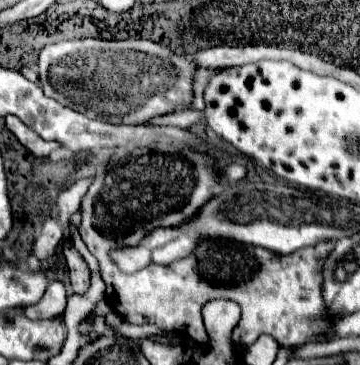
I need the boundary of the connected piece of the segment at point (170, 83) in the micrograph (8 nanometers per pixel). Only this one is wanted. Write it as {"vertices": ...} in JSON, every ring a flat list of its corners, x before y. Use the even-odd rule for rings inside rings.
{"vertices":[[69,40,49,44,39,52,41,86,47,96,83,112,89,118,121,124,147,124,155,116,189,110,193,104,193,82,197,64,189,54,175,54,169,46,153,40]]}

